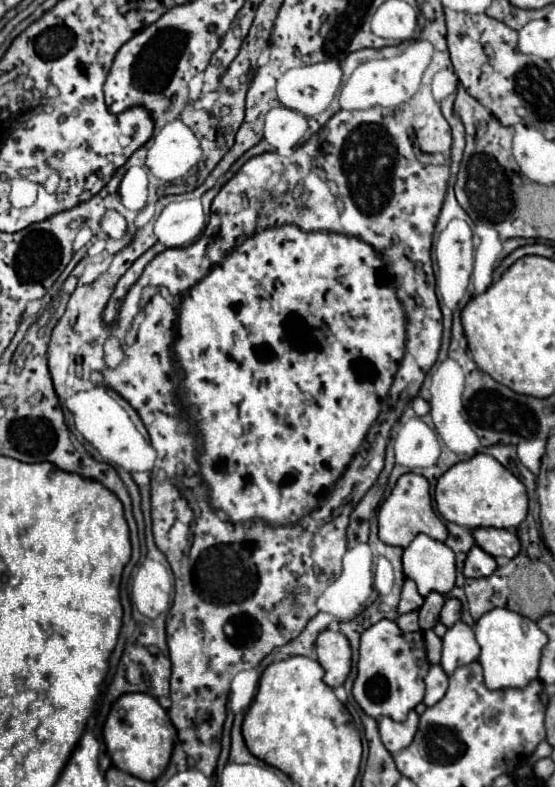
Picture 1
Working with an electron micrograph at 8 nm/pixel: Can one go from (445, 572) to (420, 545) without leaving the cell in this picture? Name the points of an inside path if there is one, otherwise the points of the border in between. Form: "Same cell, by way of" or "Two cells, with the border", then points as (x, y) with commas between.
Same cell, by way of (440, 553)

